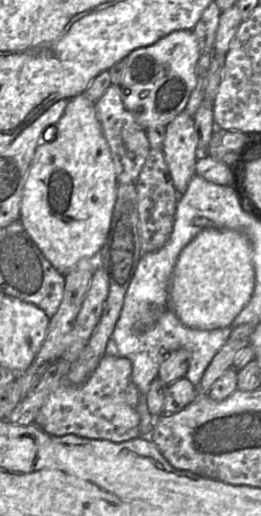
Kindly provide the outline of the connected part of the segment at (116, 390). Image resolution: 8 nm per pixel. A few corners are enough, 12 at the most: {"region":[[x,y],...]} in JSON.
{"region":[[104,355],[62,382],[34,424],[52,436],[140,436],[126,401],[132,363]]}

